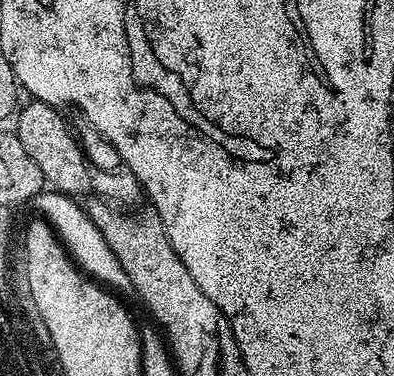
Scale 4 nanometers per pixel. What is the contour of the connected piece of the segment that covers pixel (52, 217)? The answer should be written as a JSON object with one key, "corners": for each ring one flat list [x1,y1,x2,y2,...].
{"corners":[[44,189,35,196,33,207,40,211,36,212,54,229,55,234,59,236,60,243,63,244,67,254,71,256,80,271,86,273,92,280,98,281,104,288,120,296,130,296,132,294,131,282,125,269,121,269,113,249,109,249,105,237,101,237,97,225,93,225,86,210,80,204,78,207,75,203,78,202,72,196,64,195,62,191]]}

